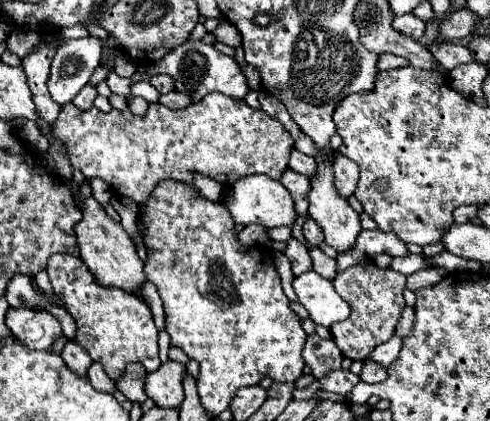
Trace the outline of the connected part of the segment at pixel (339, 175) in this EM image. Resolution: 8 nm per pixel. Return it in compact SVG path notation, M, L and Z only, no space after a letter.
M334 155L334 187L340 197L348 199L358 183L358 165L342 155Z

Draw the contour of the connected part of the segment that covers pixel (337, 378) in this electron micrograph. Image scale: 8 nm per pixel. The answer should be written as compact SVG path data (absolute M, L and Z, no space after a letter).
M346 369L330 371L330 373L326 373L326 377L314 379L314 383L310 387L294 389L294 399L312 399L312 397L316 397L318 391L330 391L330 393L338 393L338 395L348 395L350 389L358 381L360 381L360 377L350 373L350 371L346 371Z

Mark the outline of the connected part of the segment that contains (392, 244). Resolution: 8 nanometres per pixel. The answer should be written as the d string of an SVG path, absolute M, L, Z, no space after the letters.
M362 231L358 235L358 243L354 245L354 251L348 251L346 255L336 257L336 273L342 273L344 269L356 265L358 261L372 261L376 253L388 253L392 257L402 257L408 253L406 243L398 239L394 233L384 231Z

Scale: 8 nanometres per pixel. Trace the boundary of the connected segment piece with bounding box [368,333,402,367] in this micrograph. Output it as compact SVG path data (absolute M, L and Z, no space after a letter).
M394 333L386 343L378 345L368 359L374 359L376 363L384 363L384 367L388 367L396 357L398 357L398 351L400 351L400 345L402 345L402 339Z

